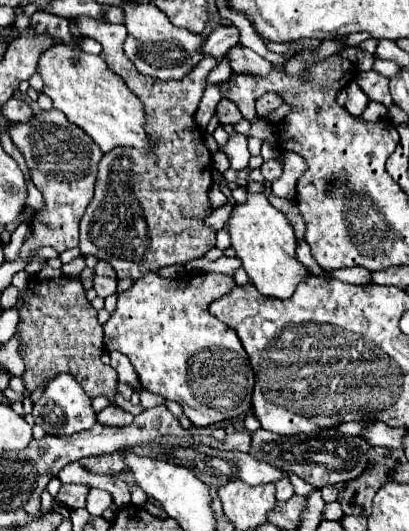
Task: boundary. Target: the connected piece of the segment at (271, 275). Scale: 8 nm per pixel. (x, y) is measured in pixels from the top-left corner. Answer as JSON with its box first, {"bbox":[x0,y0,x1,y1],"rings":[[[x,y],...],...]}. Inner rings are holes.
{"bbox":[227,194,311,300],"rings":[[[249,194],[245,204],[233,208],[227,224],[231,234],[231,246],[243,260],[243,270],[247,272],[255,288],[267,298],[287,300],[293,296],[295,288],[311,276],[307,266],[303,266],[295,256],[297,238],[291,222],[283,212],[269,204],[265,194]]]}

